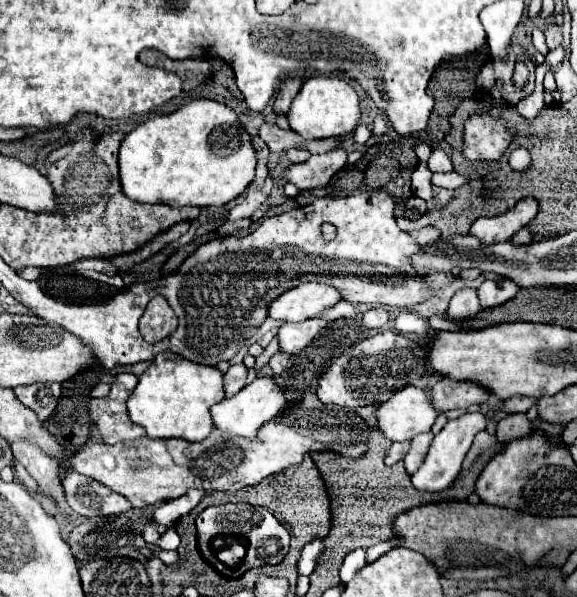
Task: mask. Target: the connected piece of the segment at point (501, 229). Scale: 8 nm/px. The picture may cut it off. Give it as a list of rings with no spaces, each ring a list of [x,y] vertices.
[[[525,199],[519,201],[515,209],[503,215],[491,219],[485,217],[477,219],[469,229],[469,235],[479,237],[481,243],[489,243],[489,245],[495,245],[497,241],[509,241],[511,235],[517,233],[521,227],[525,227],[535,215],[537,215],[537,201]]]

